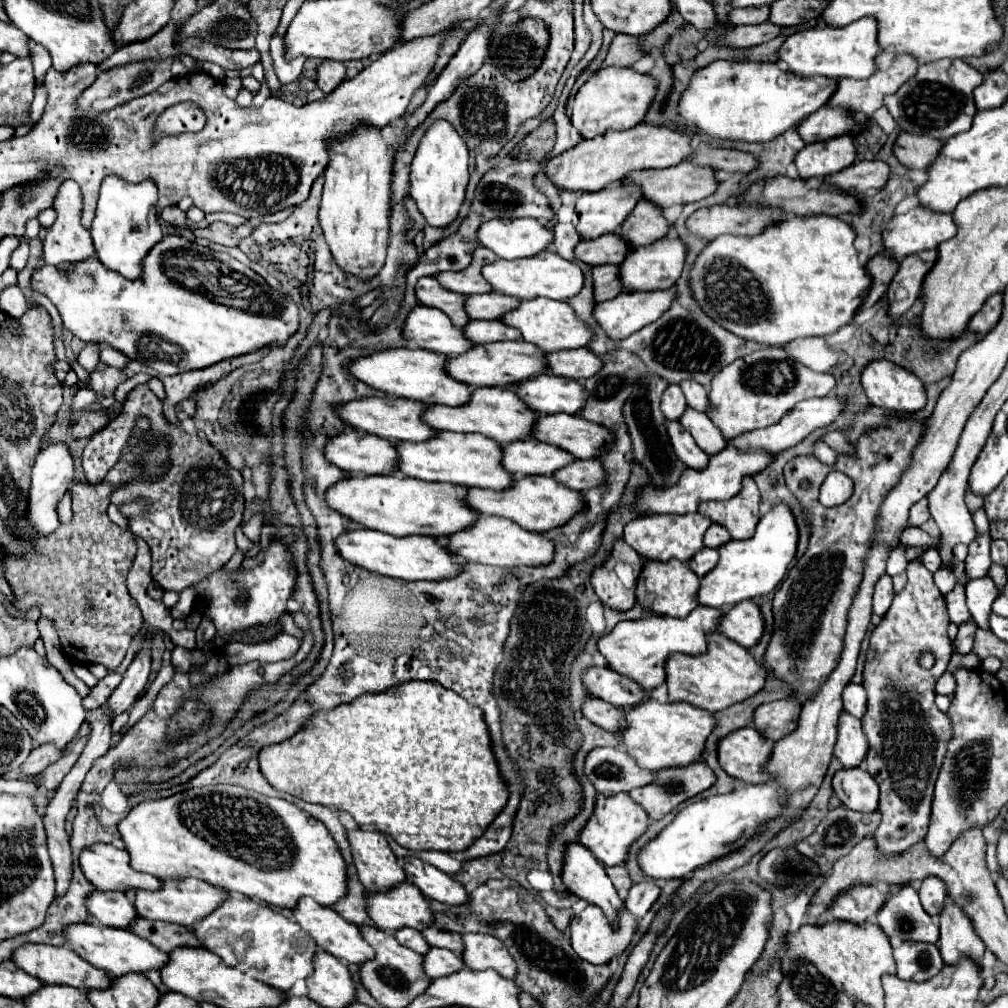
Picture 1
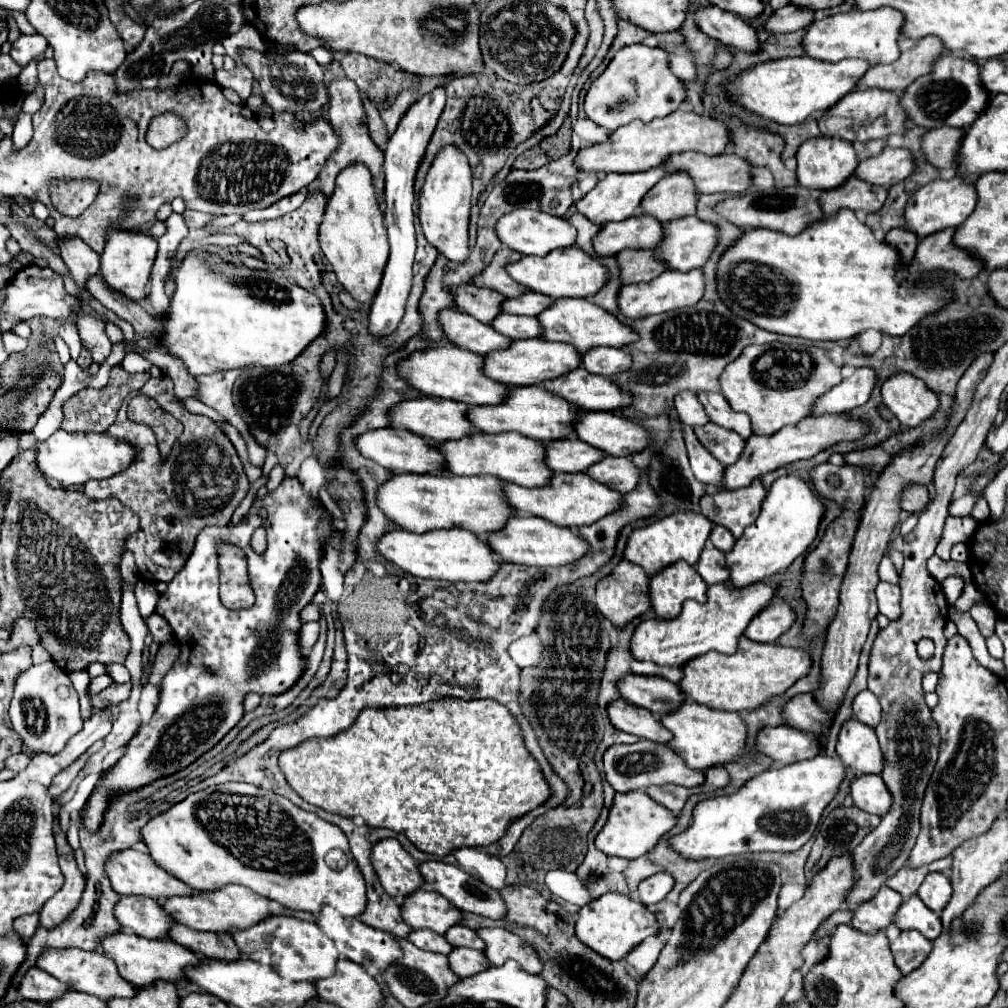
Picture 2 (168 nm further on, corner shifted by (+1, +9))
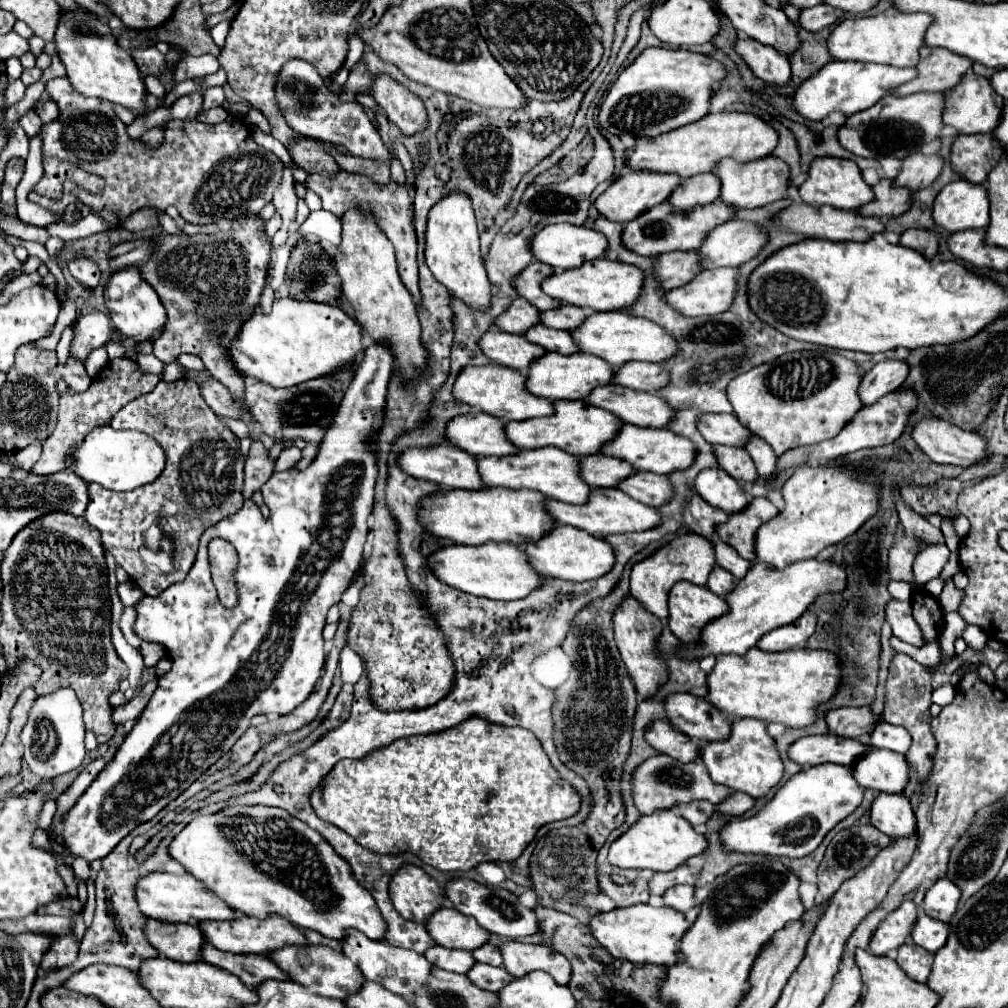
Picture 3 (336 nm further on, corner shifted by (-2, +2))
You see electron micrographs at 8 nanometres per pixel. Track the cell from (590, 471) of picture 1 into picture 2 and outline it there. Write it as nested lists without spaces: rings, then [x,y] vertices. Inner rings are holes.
[[[607,455],[587,469],[587,475],[617,493],[629,493],[637,485],[639,471],[627,457]]]

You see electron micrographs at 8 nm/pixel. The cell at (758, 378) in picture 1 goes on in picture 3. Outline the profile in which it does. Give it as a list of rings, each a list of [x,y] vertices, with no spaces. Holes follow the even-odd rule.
[[[810,350],[810,352],[790,352],[780,356],[776,362],[756,366],[744,374],[740,374],[736,380],[728,384],[728,400],[734,408],[734,414],[738,416],[744,426],[748,426],[756,436],[766,440],[776,456],[782,456],[784,452],[808,444],[818,444],[822,440],[834,438],[862,408],[862,400],[858,396],[860,386],[860,370],[858,364],[852,360],[846,360],[842,354],[834,350]]]

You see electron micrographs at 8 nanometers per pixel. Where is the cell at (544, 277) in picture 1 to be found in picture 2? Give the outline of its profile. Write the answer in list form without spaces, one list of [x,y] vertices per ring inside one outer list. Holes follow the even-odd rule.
[[[565,247],[565,249],[555,249],[547,253],[545,257],[535,257],[535,255],[523,255],[517,263],[505,265],[505,271],[521,283],[523,287],[537,291],[541,295],[547,295],[551,299],[559,297],[591,297],[595,295],[607,281],[607,271],[605,267],[593,259],[591,255],[583,253],[581,249],[575,247]]]

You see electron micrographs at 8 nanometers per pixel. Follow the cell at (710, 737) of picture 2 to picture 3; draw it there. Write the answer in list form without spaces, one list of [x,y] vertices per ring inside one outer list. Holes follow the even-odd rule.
[[[740,718],[732,724],[732,738],[724,742],[710,742],[702,746],[700,760],[708,766],[712,780],[728,786],[736,792],[746,792],[752,798],[766,796],[784,774],[784,764],[780,760],[776,740],[768,734],[766,724],[752,718]]]

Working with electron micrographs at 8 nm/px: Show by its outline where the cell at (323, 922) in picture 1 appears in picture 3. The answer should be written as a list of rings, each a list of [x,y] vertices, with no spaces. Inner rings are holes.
[[[352,930],[352,934],[348,934],[348,938],[344,938],[342,950],[362,970],[366,980],[378,982],[386,990],[390,990],[398,996],[404,996],[404,998],[412,996],[420,986],[428,984],[432,978],[432,964],[422,954],[416,954],[414,950],[400,950],[396,946],[386,944],[384,940],[372,942],[370,938],[366,938],[364,934],[354,932],[354,930]]]

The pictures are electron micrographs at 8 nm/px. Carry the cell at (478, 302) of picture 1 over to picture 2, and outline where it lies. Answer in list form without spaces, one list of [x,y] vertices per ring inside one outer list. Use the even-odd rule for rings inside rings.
[[[525,291],[523,295],[519,297],[513,297],[513,299],[505,299],[501,303],[501,311],[503,313],[513,313],[513,315],[531,315],[535,317],[537,311],[543,311],[545,307],[549,307],[553,299],[541,295],[541,293],[535,293],[535,291]]]

